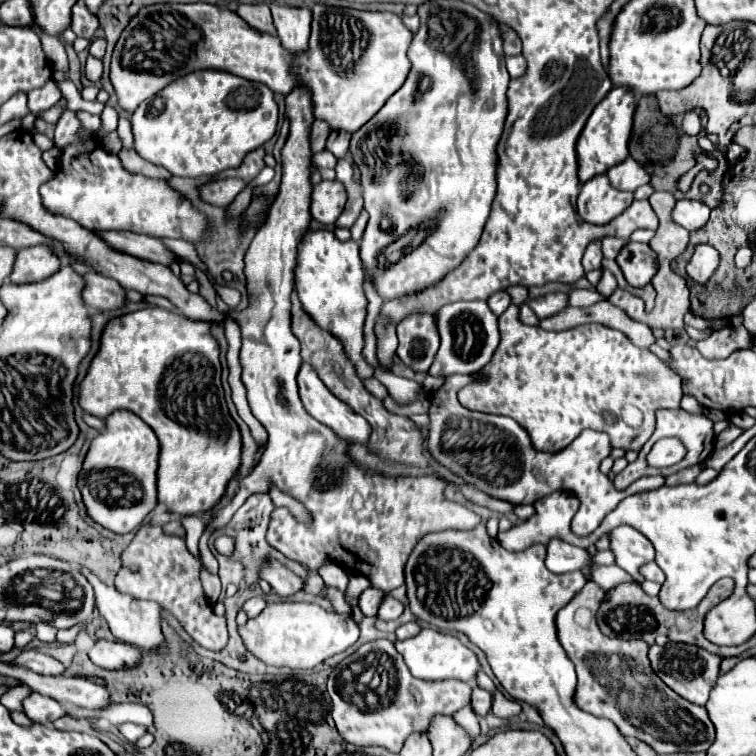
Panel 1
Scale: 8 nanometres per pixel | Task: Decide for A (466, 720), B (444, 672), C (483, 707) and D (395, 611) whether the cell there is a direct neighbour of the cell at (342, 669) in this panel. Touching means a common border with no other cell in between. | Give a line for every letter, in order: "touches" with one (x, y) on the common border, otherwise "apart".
A: touches (461, 708)
B: touches (419, 677)
C: touches (471, 694)
D: apart

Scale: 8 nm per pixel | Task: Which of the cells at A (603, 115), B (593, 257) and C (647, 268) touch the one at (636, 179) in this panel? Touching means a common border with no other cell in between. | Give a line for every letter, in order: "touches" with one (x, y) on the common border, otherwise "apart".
A: touches (618, 163)
B: apart
C: apart

